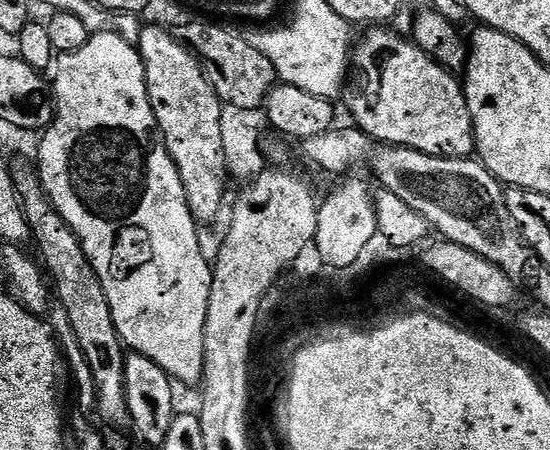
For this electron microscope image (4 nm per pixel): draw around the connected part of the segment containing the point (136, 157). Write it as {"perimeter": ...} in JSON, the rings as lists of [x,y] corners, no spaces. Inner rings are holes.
{"perimeter":[[[96,32],[91,41],[81,50],[66,53],[67,68],[56,67],[55,84],[53,80],[53,100],[55,119],[42,133],[37,157],[37,175],[43,185],[44,193],[52,206],[59,211],[61,218],[77,234],[93,270],[97,270],[97,278],[101,278],[101,286],[105,286],[105,294],[109,298],[109,310],[113,314],[113,322],[117,326],[119,339],[132,353],[149,358],[165,370],[172,381],[183,384],[198,385],[203,379],[203,355],[205,354],[205,318],[209,310],[209,294],[211,293],[211,274],[213,271],[209,260],[203,257],[203,248],[199,245],[200,225],[191,212],[185,194],[185,186],[181,182],[181,174],[169,154],[166,144],[155,123],[153,106],[147,89],[145,66],[139,57],[136,45],[125,42],[116,32]]]}

